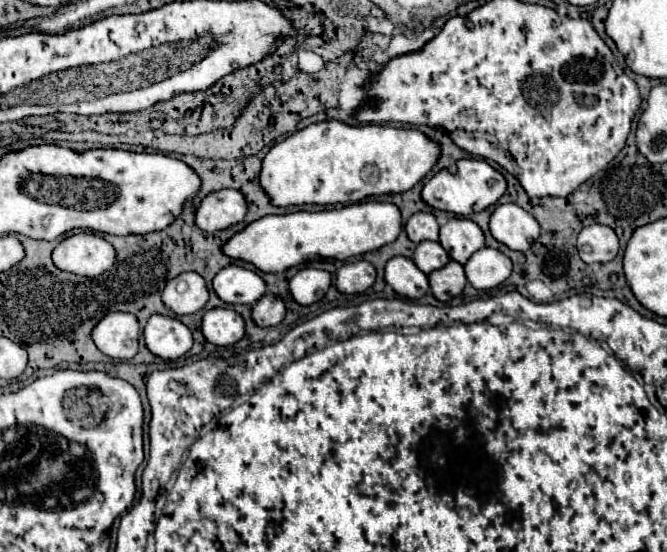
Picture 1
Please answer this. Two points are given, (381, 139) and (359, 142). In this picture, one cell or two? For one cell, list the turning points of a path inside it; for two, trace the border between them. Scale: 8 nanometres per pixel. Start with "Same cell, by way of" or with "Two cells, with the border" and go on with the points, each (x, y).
Same cell, by way of (370, 140)

